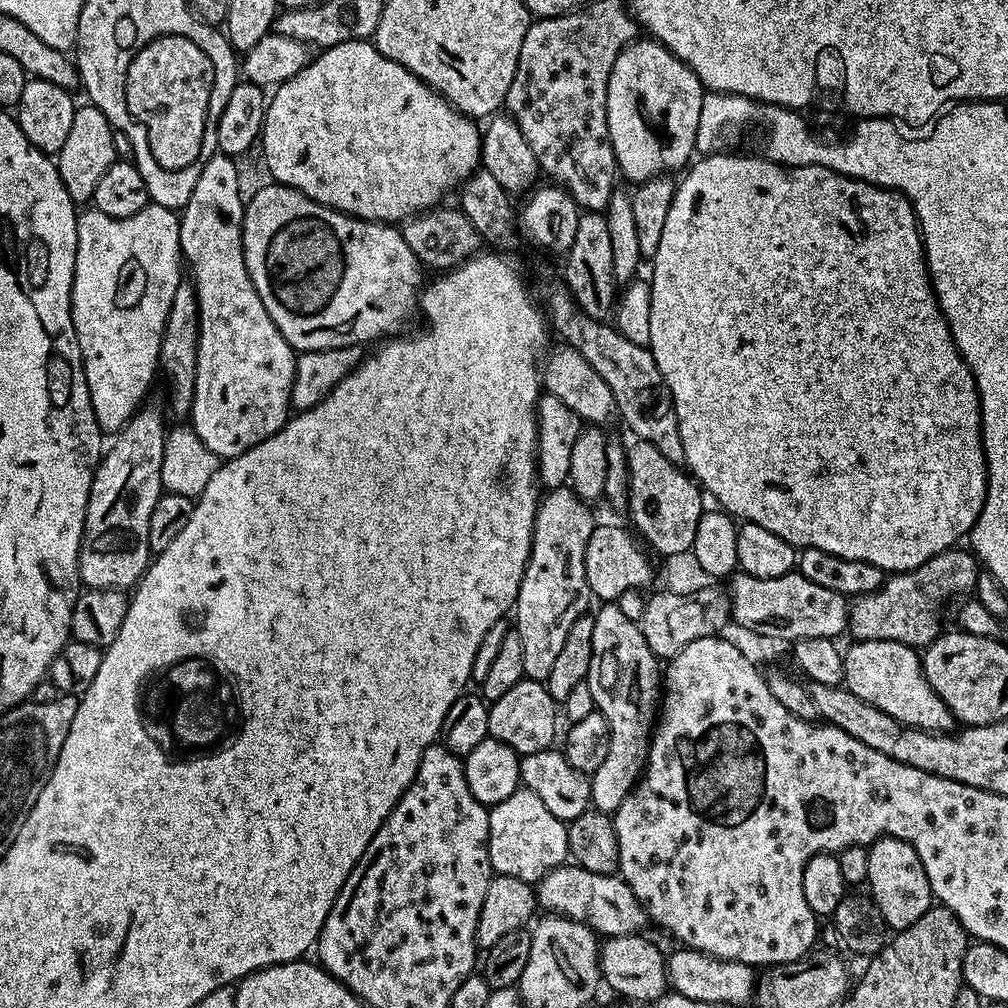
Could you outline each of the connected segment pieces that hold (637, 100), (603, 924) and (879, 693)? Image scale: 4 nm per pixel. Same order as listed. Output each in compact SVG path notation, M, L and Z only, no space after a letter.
M637 38L631 44L627 44L618 54L618 58L614 62L614 70L610 74L610 82L608 83L608 97L606 98L606 110L608 111L608 137L612 143L612 149L616 155L616 167L619 175L624 176L631 182L639 182L649 180L655 176L663 176L665 174L675 173L675 168L680 168L687 162L696 152L696 135L698 134L698 114L702 114L702 102L706 95L706 89L701 84L700 79L694 74L694 70L690 70L690 66L683 64L673 52L664 44L659 44L657 40L651 38Z
M579 866L550 870L535 885L536 903L545 913L582 922L601 937L634 936L645 931L648 914L638 902L634 890L619 875L594 874Z
M858 640L849 643L844 652L843 687L854 693L862 702L882 710L904 727L920 728L926 732L951 733L954 717L952 711L938 698L938 694L926 682L924 665L919 651L902 642L866 642Z

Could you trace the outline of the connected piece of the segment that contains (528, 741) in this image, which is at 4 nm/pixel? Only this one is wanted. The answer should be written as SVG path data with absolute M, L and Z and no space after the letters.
M525 678L507 694L502 694L502 698L491 701L488 709L489 737L498 742L506 742L506 746L521 756L549 751L555 745L552 743L558 740L556 712L558 716L558 701L548 692L547 683Z

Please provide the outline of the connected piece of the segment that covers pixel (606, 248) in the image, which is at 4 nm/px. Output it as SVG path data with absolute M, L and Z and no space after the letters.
M584 212L578 218L574 242L563 260L562 279L568 283L568 289L572 291L578 306L582 306L590 318L607 321L613 315L618 299L618 285L614 274L614 253L610 247L608 217L604 212Z

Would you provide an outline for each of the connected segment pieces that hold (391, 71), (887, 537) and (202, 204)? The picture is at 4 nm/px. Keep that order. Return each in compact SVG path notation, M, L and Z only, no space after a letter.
M367 39L342 42L340 45L333 46L333 48L323 49L319 55L320 57L318 57L317 60L315 57L314 62L310 62L298 74L294 74L294 78L290 78L285 84L279 85L279 87L271 93L270 99L267 101L264 109L264 130L262 133L262 148L264 144L264 164L268 167L269 174L272 175L269 177L271 177L275 183L290 186L294 190L306 194L314 202L324 204L327 208L332 208L336 212L344 212L348 216L356 216L359 220L375 220L381 224L392 224L393 222L404 222L408 220L409 217L415 216L417 213L426 212L429 209L436 208L437 205L443 201L440 199L442 199L447 192L455 193L460 185L463 184L465 180L471 178L473 172L481 167L480 148L482 132L479 127L476 129L477 121L473 119L473 117L465 116L464 113L459 112L457 108L452 107L452 105L449 104L447 100L443 99L440 93L433 90L425 80L419 80L413 72L406 70L406 66L402 66L398 62L394 62L382 55L376 48L375 43L369 42Z
M708 154L708 155L705 155L705 156L704 156L704 157L703 157L703 158L702 158L702 159L700 159L700 160L702 160L702 161L700 161L700 162L699 162L699 163L698 163L698 164L697 164L697 165L696 165L696 166L695 166L695 167L694 167L694 168L693 168L693 169L692 169L692 170L691 170L691 171L690 171L690 172L689 172L689 173L688 173L688 174L687 174L687 175L686 175L686 176L684 176L684 177L682 177L682 178L681 178L681 177L679 177L679 180L678 180L678 183L677 183L677 185L676 185L676 193L675 193L675 194L674 194L674 198L673 198L673 199L672 199L672 201L671 201L671 202L670 202L670 214L666 214L666 226L665 226L665 228L663 228L663 230L662 230L662 242L658 242L658 254L654 254L654 255L653 255L653 256L651 256L651 257L650 257L650 264L652 264L652 276L651 276L651 275L650 275L650 283L651 283L651 286L652 286L652 297L651 297L651 298L650 298L650 342L649 342L649 343L648 343L648 344L647 344L647 346L646 346L646 347L648 347L648 348L649 348L649 349L650 349L650 350L651 350L651 352L652 352L652 357L653 357L653 358L654 358L654 362L658 362L658 370L662 370L662 378L663 378L663 379L664 379L664 381L665 381L665 382L666 382L666 386L667 386L667 387L668 387L668 389L669 389L669 390L670 390L670 394L671 394L671 395L672 395L672 401L673 401L673 402L674 402L674 408L675 408L675 409L676 409L676 413L677 413L677 414L678 414L678 430L679 430L679 431L680 431L680 433L681 433L681 434L682 434L682 438L683 438L683 439L684 439L684 441L683 441L683 442L682 442L682 450L683 450L683 451L684 451L684 464L685 464L685 465L686 465L686 468L687 468L687 471L688 471L688 472L689 472L689 473L691 473L691 475L692 475L692 476L693 476L693 477L695 477L695 479L696 479L696 480L697 480L697 481L698 481L698 484L699 484L699 487L700 487L700 488L701 488L701 489L703 489L703 491L704 491L704 492L705 492L705 493L707 493L707 495L708 495L708 496L709 496L709 497L711 497L711 496L710 496L710 495L712 495L712 496L713 496L713 498L714 498L714 499L716 499L716 500L717 500L717 502L718 502L718 503L720 503L720 504L717 504L717 505L719 505L719 507L720 507L720 508L721 508L721 509L723 509L723 511L725 511L725 512L727 512L727 513L729 513L729 514L731 514L731 515L732 515L732 516L733 516L733 517L736 517L736 518L739 518L739 519L740 519L740 520L741 520L741 521L744 521L744 522L747 522L747 523L750 523L750 524L757 524L757 525L758 525L758 526L766 526L766 527L767 527L767 528L772 528L772 529L773 529L773 530L774 530L774 534L778 534L778 538L786 538L786 542L790 542L790 543L791 543L791 544L792 544L792 545L794 545L794 546L795 546L795 547L796 547L796 548L797 548L797 549L800 549L800 550L803 550L803 549L805 549L805 548L817 548L817 549L818 549L818 550L826 550L826 551L827 551L827 552L829 552L829 553L830 553L830 554L838 554L838 555L839 555L839 556L841 556L841 557L842 557L842 558L846 558L846 559L847 559L847 560L861 560L861 561L862 561L862 562L870 562L870 563L871 563L871 564L873 564L873 565L874 565L874 566L878 566L878 567L879 567L879 568L881 568L881 569L882 569L882 571L883 571L883 572L885 572L885 573L886 573L886 574L895 574L895 573L898 573L898 572L908 572L908 571L910 571L910 569L912 569L912 568L917 568L917 567L918 567L918 566L922 566L922 562L926 562L926 561L927 561L927 560L929 560L929 559L930 559L930 558L934 558L934 557L935 557L935 556L937 556L937 555L938 555L938 553L940 553L940 552L945 552L945 550L947 550L947 548L950 548L950 547L953 547L953 546L956 546L956 545L959 545L959 544L960 544L960 543L961 543L961 541L960 541L960 539L962 539L962 538L963 538L963 536L964 536L964 539L965 539L965 537L967 537L967 536L968 536L968 535L969 535L969 533L971 533L971 530L972 530L972 528L973 528L973 527L974 527L974 525L976 525L976 519L977 519L977 518L978 518L978 514L979 514L979 513L980 513L980 511L981 511L981 510L982 510L982 506L983 506L983 505L984 505L984 500L985 500L985 498L986 498L986 490L987 490L987 489L988 489L988 467L986 467L986 465L985 465L985 464L983 464L983 463L984 463L984 439L983 439L983 438L982 438L982 430L981 430L981 429L980 429L980 392L979 392L979 391L978 391L978 389L977 389L977 388L976 388L976 380L975 380L975 378L973 378L973 376L972 376L972 369L970 369L970 368L968 368L968 367L967 367L967 366L966 366L966 362L965 362L965 361L964 361L964 358L963 358L963 355L962 355L962 353L961 353L961 352L960 352L960 351L959 351L959 350L958 350L958 346L957 346L957 345L956 345L956 338L955 338L955 336L952 336L952 335L951 335L951 334L950 334L950 330L949 330L949 329L948 329L948 323L947 323L947 322L946 322L946 318L945 318L945 317L944 317L944 315L943 315L943 314L942 314L942 310L941 310L941 309L940 309L940 304L939 304L939 303L938 303L938 301L937 301L937 300L936 300L936 291L934 291L934 289L932 289L932 278L931 278L931 276L929 276L929 275L928 275L928 263L927 263L927 262L926 262L926 258L925 258L925 257L924 257L924 243L923 243L923 242L922 242L922 238L921 238L921 237L920 237L920 227L919 227L919 226L918 226L918 222L917 222L917 221L916 221L916 215L915 215L915 214L914 214L914 210L913 210L913 209L912 209L912 203L911 203L911 202L910 202L910 201L908 201L908 200L907 200L907 199L906 199L906 197L905 197L905 196L904 196L904 195L902 195L902 193L900 193L900 192L894 192L894 191L892 191L892 189L891 189L891 188L880 188L880 187L878 187L878 186L877 186L877 185L876 185L876 184L868 184L868 183L866 183L866 182L865 182L865 181L864 181L864 180L855 180L855 179L854 179L854 178L850 178L850 177L849 177L849 176L843 176L843 175L842 175L842 174L838 174L838 173L837 173L837 172L836 172L836 170L826 170L826 169L825 169L825 168L824 168L824 167L822 167L822 166L821 166L821 164L820 164L820 163L818 163L818 162L806 162L806 163L804 163L804 164L803 164L803 165L802 165L802 166L798 166L798 167L797 167L797 168L793 168L793 167L791 167L791 166L789 166L789 165L788 165L788 164L787 164L787 163L784 163L784 164L785 164L785 165L784 165L784 164L775 164L775 162L774 162L774 161L772 161L772 158L765 158L765 157L764 157L764 156L763 156L763 155L760 155L760 156L761 156L761 157L760 157L760 156L724 156L724 155L728 155L728 154Z
M217 154L202 166L202 174L198 174L198 183L194 186L194 194L185 202L180 218L180 255L183 263L192 271L190 283L196 290L198 298L198 310L200 311L200 329L198 330L198 366L196 367L196 385L194 386L194 398L192 399L192 411L190 413L191 431L198 434L198 438L210 450L213 456L219 456L224 460L232 460L235 456L240 456L246 450L258 446L266 438L278 434L278 430L284 428L285 422L290 419L290 409L292 408L292 383L294 382L294 370L296 369L297 353L286 342L286 338L274 326L270 314L266 314L266 306L262 306L262 298L258 298L258 290L254 290L254 282L246 270L246 258L244 257L244 243L242 234L244 233L244 205L245 197L240 197L240 172L236 169L237 161L231 156Z

